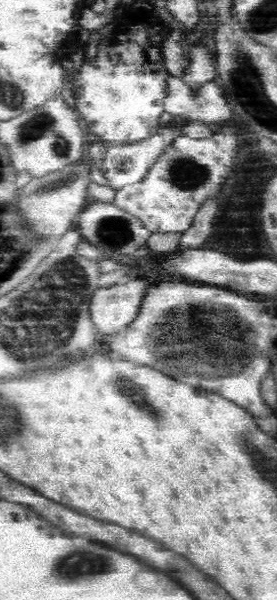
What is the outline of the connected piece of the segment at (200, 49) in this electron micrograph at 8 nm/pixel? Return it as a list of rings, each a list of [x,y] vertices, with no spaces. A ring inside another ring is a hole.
[[[203,43],[192,47],[190,52],[193,55],[193,63],[190,70],[183,78],[183,82],[192,94],[192,98],[198,98],[200,91],[208,86],[208,83],[216,81],[216,70],[214,70],[213,55],[206,50]]]

